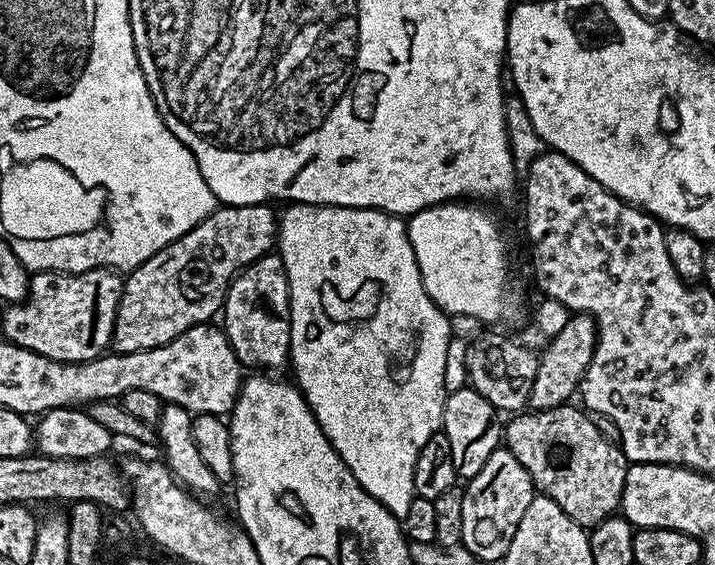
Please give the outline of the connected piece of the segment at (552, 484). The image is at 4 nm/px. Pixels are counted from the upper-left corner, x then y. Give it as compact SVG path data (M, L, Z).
M566 403L559 404L557 408L521 411L513 415L516 417L509 424L507 421L503 425L502 440L508 451L514 454L514 458L518 458L518 462L526 466L533 489L539 495L549 496L554 502L558 502L558 506L562 506L564 513L574 523L580 524L585 530L591 530L621 507L629 462L620 451L619 443L612 441L611 444L587 411L572 407L571 403Z

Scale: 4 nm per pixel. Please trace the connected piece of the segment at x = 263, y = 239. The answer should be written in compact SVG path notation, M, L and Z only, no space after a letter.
M271 203L247 204L246 206L217 207L217 212L209 211L198 226L194 226L186 234L182 234L174 242L170 242L158 254L151 256L142 266L133 268L124 280L124 293L120 296L120 313L116 315L116 331L114 344L117 349L150 350L158 346L166 346L178 334L182 334L190 326L207 324L212 315L219 313L224 306L224 296L232 277L241 268L247 268L265 254L273 251L278 240L278 212Z

